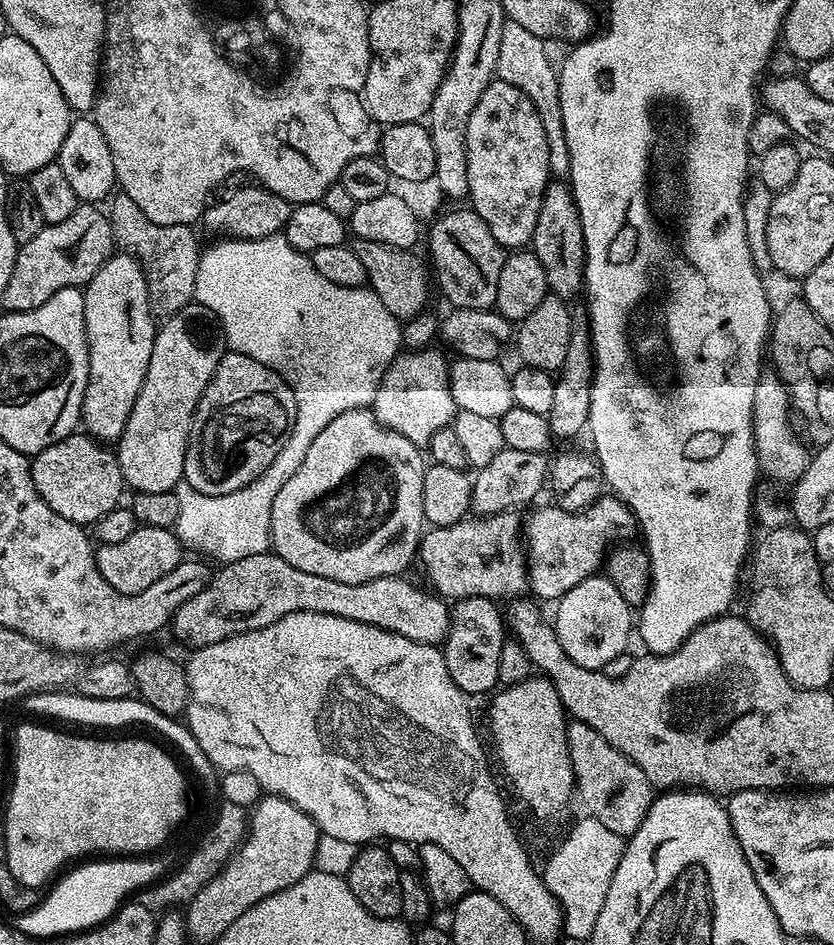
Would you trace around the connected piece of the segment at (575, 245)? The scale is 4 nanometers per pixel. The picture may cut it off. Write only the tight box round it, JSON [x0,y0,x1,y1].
[530,179,584,298]

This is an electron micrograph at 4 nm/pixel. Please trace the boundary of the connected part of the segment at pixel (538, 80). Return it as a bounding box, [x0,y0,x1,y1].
[496,19,570,177]

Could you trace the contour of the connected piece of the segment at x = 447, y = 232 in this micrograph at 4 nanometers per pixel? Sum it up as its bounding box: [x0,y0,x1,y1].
[427,206,506,311]

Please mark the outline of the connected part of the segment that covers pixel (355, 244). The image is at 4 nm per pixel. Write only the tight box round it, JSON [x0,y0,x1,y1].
[350,238,430,320]

